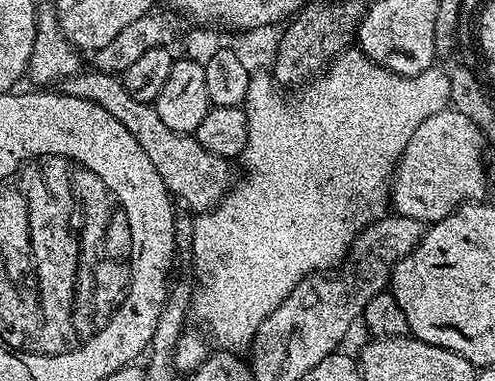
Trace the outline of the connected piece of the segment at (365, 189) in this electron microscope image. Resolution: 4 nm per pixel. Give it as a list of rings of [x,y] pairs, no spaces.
[[[347,49],[336,56],[325,73],[293,93],[283,93],[279,84],[275,83],[269,74],[251,74],[244,104],[248,117],[248,145],[244,145],[244,153],[240,156],[240,163],[246,166],[247,175],[243,179],[241,176],[231,186],[229,193],[223,197],[218,206],[212,208],[211,211],[201,212],[195,218],[195,233],[192,242],[194,294],[190,296],[190,310],[193,322],[195,319],[199,323],[197,326],[209,336],[215,348],[235,353],[249,352],[254,346],[254,334],[258,332],[260,325],[264,325],[266,318],[285,301],[288,293],[296,289],[298,282],[301,279],[307,279],[309,275],[326,273],[331,269],[341,267],[358,234],[369,223],[375,223],[387,214],[391,206],[390,186],[394,177],[394,169],[398,166],[396,156],[401,143],[404,143],[406,127],[414,127],[414,119],[422,119],[422,111],[440,113],[447,110],[450,101],[448,77],[445,70],[437,71],[425,75],[397,75],[384,69],[379,63],[371,61],[360,49]]]

